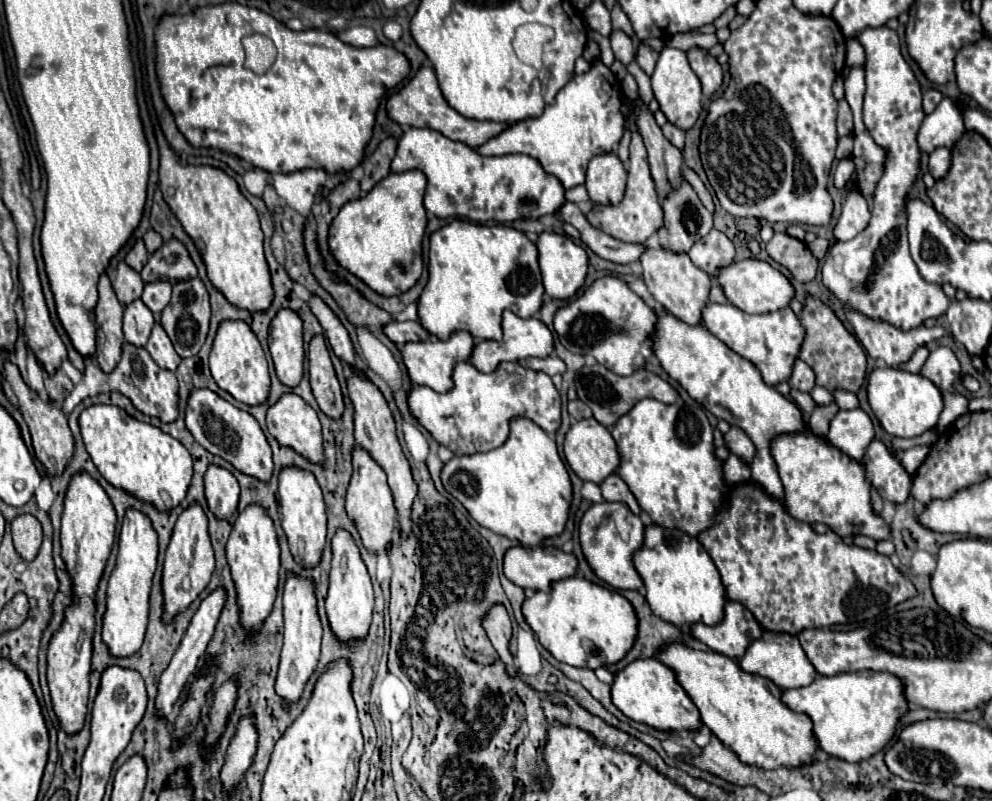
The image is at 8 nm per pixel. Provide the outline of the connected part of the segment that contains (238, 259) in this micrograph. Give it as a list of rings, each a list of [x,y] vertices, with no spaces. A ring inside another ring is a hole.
[[[161,134],[159,152],[159,188],[163,198],[183,224],[185,232],[193,238],[197,250],[203,254],[213,286],[225,294],[231,304],[239,304],[239,308],[247,308],[251,312],[267,310],[273,300],[273,288],[263,256],[263,232],[255,208],[241,194],[237,182],[221,168],[181,164]]]

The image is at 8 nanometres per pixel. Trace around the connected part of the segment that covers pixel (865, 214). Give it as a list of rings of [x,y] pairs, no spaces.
[[[853,190],[847,194],[843,202],[843,212],[839,216],[839,222],[835,226],[835,238],[837,240],[851,240],[859,232],[863,232],[869,224],[869,208],[867,200],[861,196],[861,192]]]

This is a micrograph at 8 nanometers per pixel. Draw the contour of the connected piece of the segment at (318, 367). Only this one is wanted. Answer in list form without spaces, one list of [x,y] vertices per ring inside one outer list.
[[[315,334],[309,342],[309,380],[319,408],[337,420],[343,414],[343,396],[321,334]]]

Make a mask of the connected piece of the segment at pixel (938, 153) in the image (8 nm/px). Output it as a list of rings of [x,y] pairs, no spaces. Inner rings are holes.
[[[935,148],[929,156],[929,172],[935,180],[943,178],[951,166],[951,152],[947,148]]]

